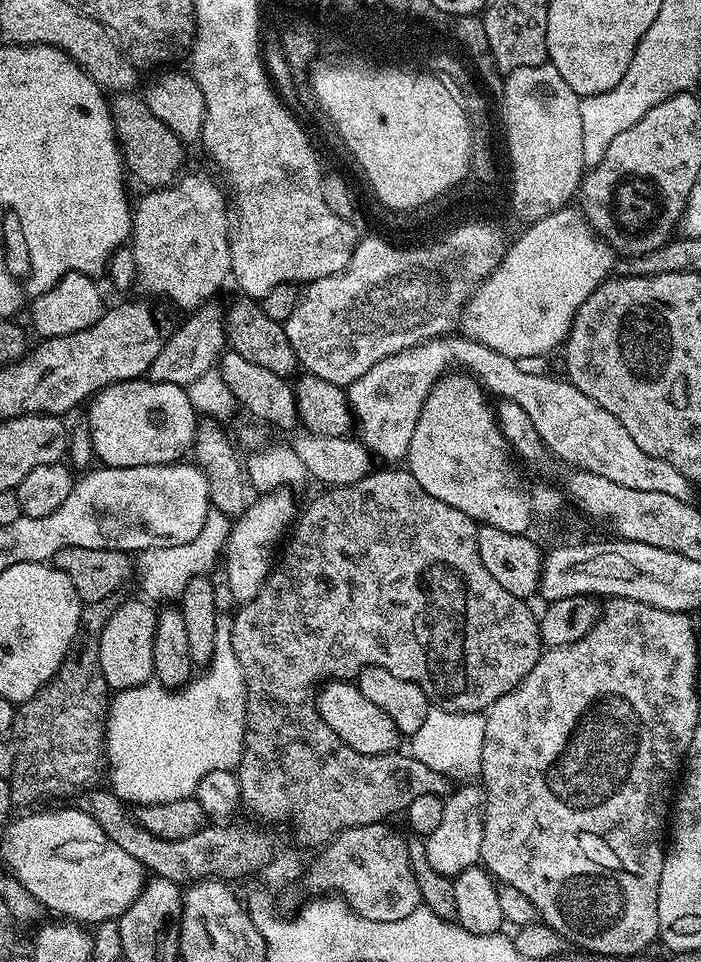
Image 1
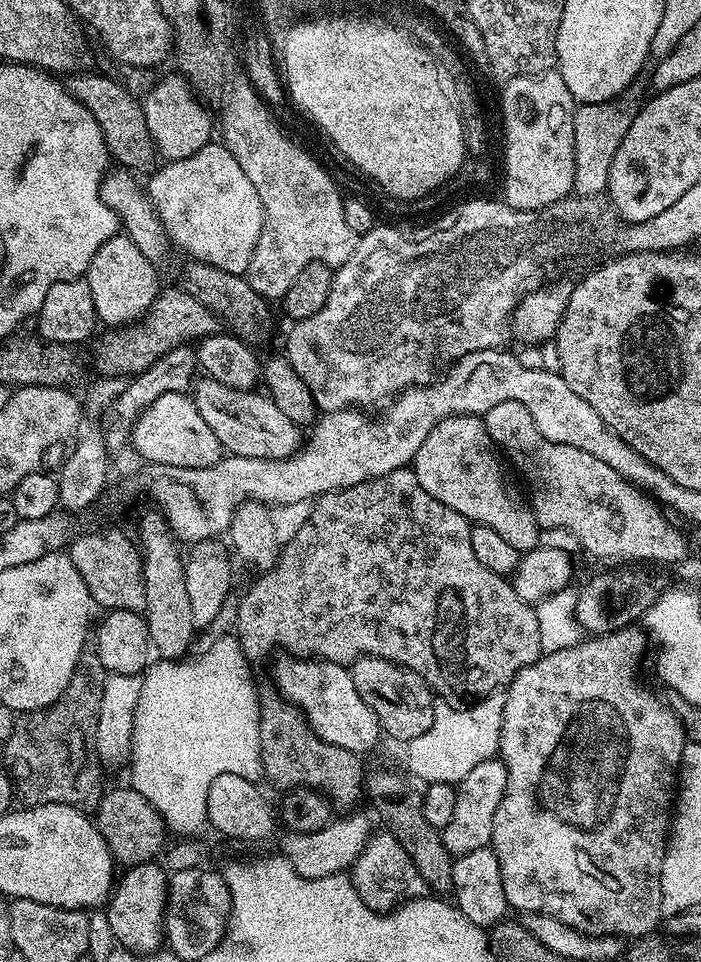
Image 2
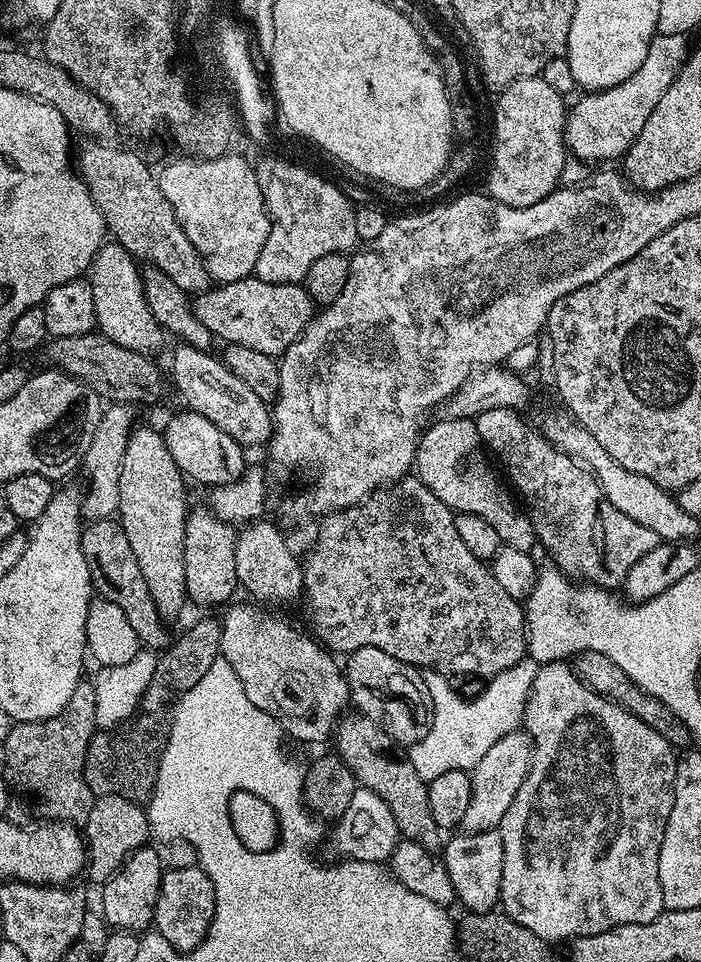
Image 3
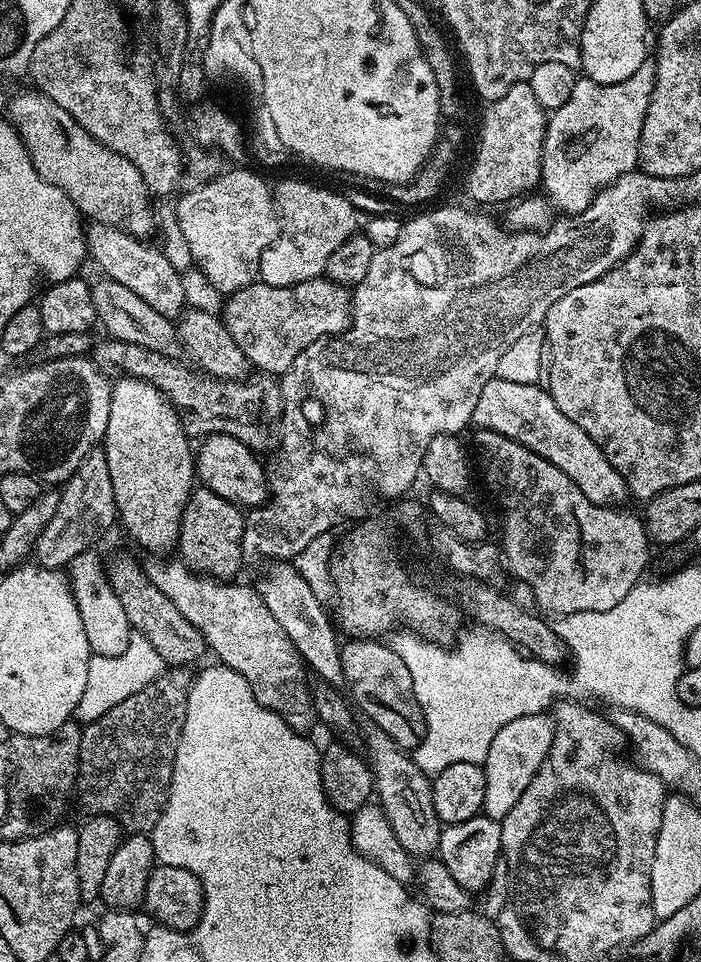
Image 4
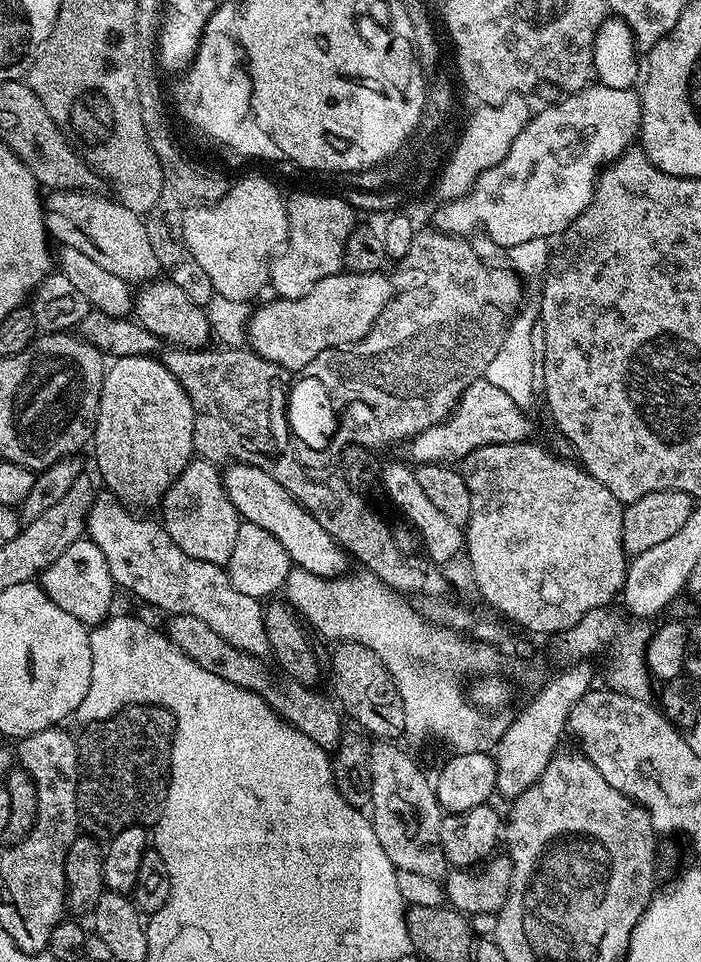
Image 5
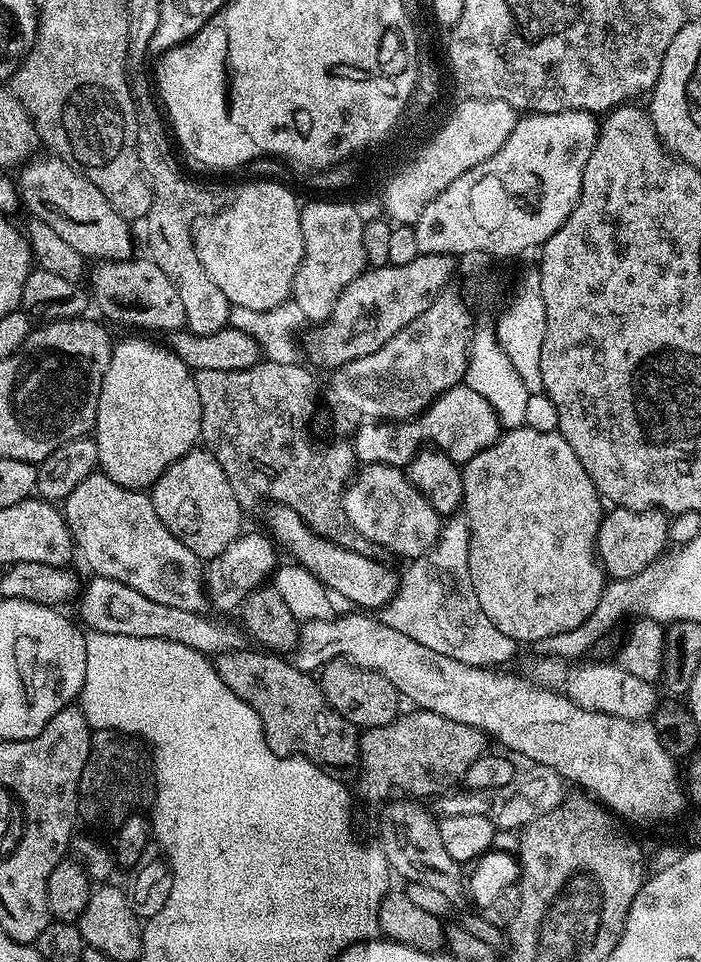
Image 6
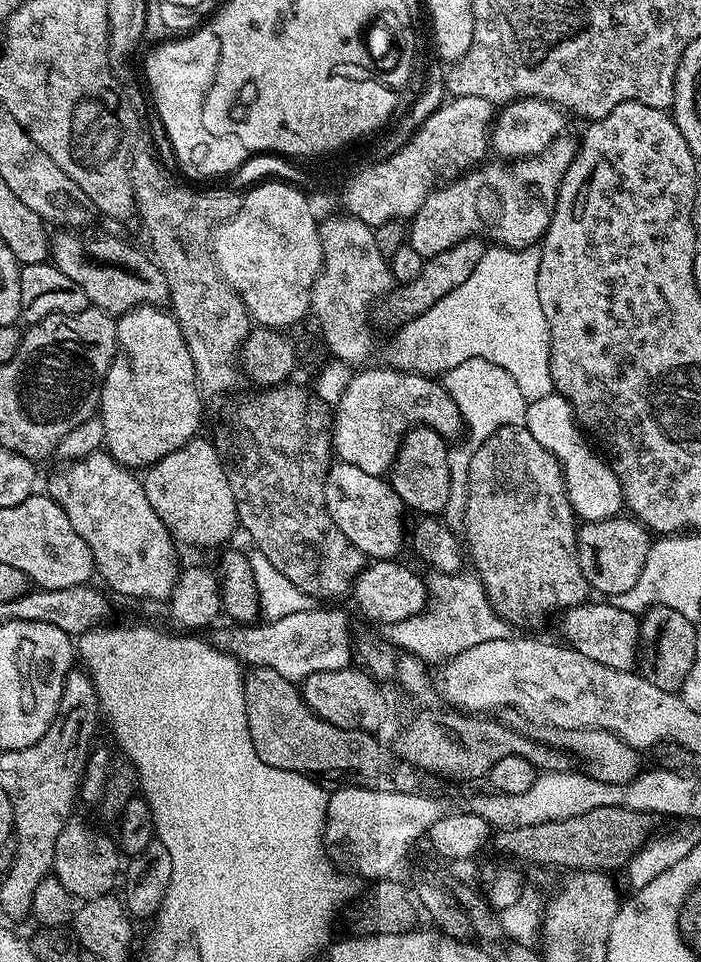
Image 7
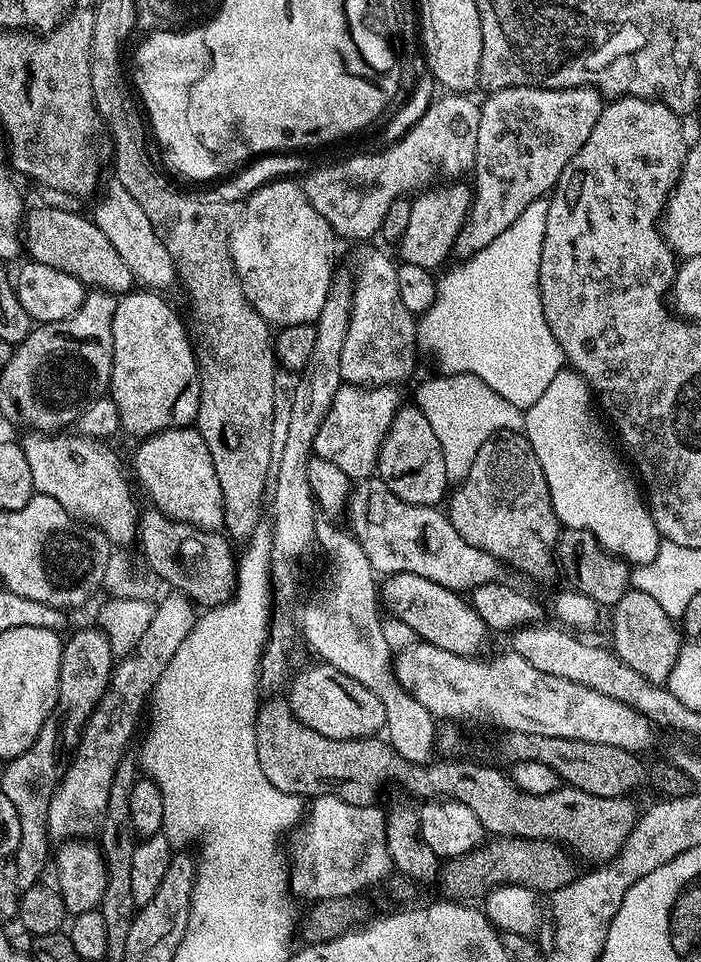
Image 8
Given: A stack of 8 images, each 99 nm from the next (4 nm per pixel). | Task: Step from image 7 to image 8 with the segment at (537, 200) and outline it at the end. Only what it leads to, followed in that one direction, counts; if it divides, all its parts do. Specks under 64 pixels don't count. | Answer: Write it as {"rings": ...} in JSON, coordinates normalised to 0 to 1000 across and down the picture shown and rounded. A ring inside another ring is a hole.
{"rings":[[[633,189],[626,193],[612,194],[588,208],[585,232],[579,235],[579,243],[573,243],[568,252],[569,269],[575,273],[622,281],[639,265],[646,265],[650,248],[668,225],[668,215],[673,213],[676,203],[669,192],[666,195],[656,190],[662,189]]]}

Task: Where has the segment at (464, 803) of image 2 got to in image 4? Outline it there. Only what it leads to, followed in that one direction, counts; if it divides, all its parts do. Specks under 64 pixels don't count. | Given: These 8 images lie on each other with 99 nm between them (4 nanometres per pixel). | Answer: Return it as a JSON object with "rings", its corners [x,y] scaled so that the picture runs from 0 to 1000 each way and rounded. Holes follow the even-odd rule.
{"rings":[[[769,740],[725,751],[706,763],[695,788],[688,795],[693,805],[693,830],[690,831],[689,847],[700,852],[718,852],[728,842],[733,842],[733,834],[745,830],[742,819],[756,817],[762,805],[773,796],[782,786],[789,767],[789,745]]]}

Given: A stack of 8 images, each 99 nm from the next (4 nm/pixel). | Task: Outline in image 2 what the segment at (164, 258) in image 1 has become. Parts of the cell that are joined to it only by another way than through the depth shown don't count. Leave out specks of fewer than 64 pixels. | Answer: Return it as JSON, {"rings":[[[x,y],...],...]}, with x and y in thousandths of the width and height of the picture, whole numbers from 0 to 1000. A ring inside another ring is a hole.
{"rings":[[[301,148],[268,164],[230,169],[217,181],[211,191],[208,187],[208,199],[241,251],[268,262],[262,264],[275,270],[287,270],[311,281],[348,287],[357,277],[362,256],[368,254],[368,243],[374,241],[377,215],[368,206],[368,198],[362,198],[362,189],[357,189],[357,185],[351,185],[351,177],[340,173],[340,164],[334,164],[334,160],[328,160],[318,149]]]}

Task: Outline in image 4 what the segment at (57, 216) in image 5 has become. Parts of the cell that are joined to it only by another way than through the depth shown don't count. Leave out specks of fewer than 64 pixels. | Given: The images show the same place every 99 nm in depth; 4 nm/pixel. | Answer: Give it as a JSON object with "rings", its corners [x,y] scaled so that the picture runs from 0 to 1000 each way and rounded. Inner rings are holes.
{"rings":[[[127,232],[123,237],[126,251],[126,266],[144,279],[147,286],[163,293],[174,293],[190,306],[197,306],[203,314],[220,318],[225,326],[241,331],[251,331],[264,323],[262,316],[262,290],[264,288],[248,277],[237,264],[230,262],[221,253],[198,245],[187,245],[163,235],[150,233]]]}

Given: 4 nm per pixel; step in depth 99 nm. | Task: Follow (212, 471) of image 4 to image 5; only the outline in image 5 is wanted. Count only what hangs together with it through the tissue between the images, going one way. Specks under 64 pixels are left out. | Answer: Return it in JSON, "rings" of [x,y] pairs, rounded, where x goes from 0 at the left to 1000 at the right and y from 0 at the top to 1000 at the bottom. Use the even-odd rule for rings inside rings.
{"rings":[[[331,480],[318,488],[317,498],[322,514],[328,522],[334,522],[344,542],[374,547],[374,551],[385,551],[385,555],[397,559],[421,589],[449,599],[469,601],[492,598],[498,594],[496,575],[476,559],[471,559],[471,555],[465,555],[465,551],[459,551],[459,547],[454,547],[448,537],[402,504],[391,501],[385,493],[379,493],[379,489],[368,489],[368,484]]]}

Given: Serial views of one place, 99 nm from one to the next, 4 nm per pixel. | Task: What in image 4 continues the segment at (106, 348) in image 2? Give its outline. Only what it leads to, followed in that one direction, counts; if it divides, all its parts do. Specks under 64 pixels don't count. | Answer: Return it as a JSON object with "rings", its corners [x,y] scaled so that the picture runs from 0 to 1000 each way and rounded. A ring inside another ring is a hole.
{"rings":[[[461,289],[425,293],[421,299],[361,293],[321,312],[317,332],[322,343],[340,356],[340,364],[351,368],[355,379],[384,389],[404,389],[437,360],[482,349],[502,336],[498,300]]]}

